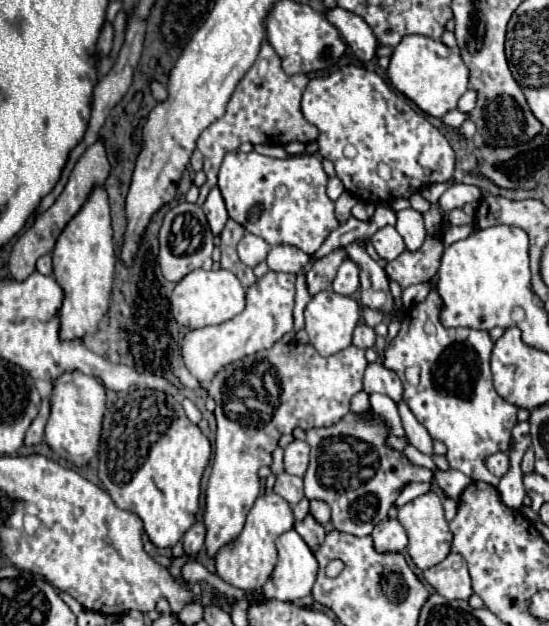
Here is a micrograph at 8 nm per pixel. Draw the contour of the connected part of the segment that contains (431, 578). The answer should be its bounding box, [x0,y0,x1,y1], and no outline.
[423,553,473,599]

